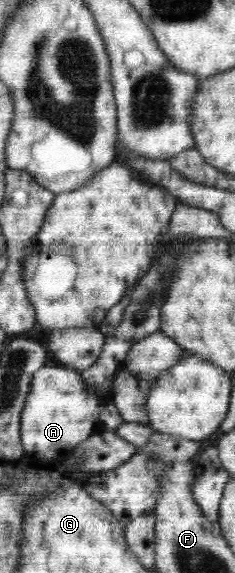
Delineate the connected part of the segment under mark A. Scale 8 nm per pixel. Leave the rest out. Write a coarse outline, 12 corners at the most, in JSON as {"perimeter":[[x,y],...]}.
{"perimeter":[[80,371],[32,379],[21,444],[62,458],[100,428],[100,399]]}

